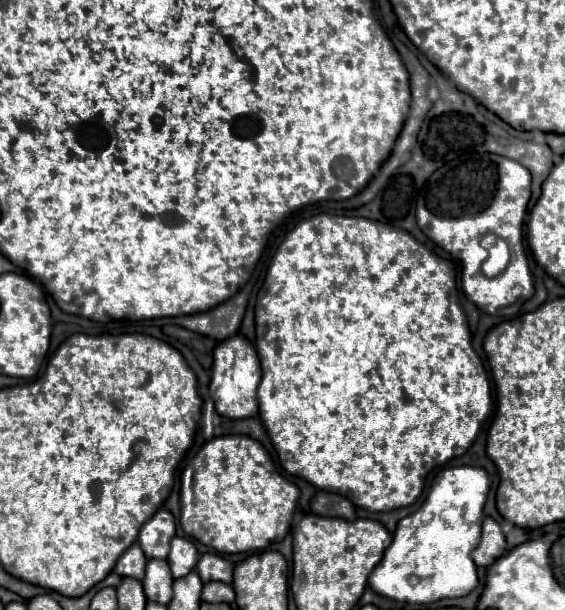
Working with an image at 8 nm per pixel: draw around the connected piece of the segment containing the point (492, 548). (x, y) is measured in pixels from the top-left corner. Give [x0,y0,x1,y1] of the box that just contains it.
[473,516,505,566]

